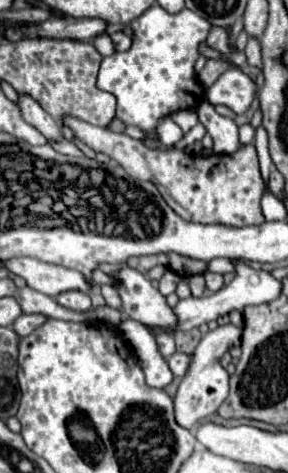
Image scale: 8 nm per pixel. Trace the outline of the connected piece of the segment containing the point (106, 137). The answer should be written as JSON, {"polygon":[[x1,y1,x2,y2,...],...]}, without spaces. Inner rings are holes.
{"polygon":[[67,114,61,116,61,122,63,126,71,128,75,138,85,142,89,148,93,148,95,152,103,152,119,162,129,176,153,182,165,202,183,220,199,224,225,224,237,228,265,222,259,206,265,184,259,174,259,162,253,144,241,146,233,156,193,156,177,148,149,148,141,140,129,138,127,134,117,134,109,128,99,128]]}

